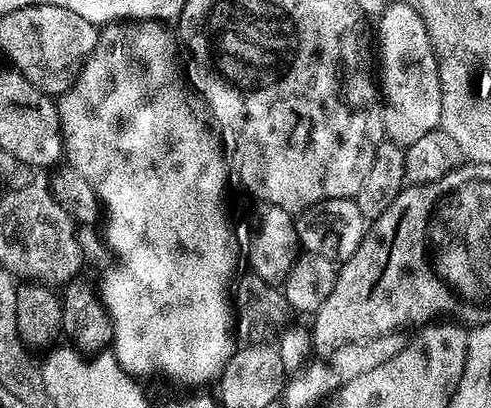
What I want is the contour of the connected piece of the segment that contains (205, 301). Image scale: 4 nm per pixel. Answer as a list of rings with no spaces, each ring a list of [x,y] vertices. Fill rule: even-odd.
[[[114,22],[104,25],[100,29],[95,50],[85,62],[85,69],[77,76],[73,87],[56,101],[56,106],[61,119],[65,152],[67,158],[69,156],[73,162],[71,164],[72,171],[78,172],[83,178],[87,178],[87,182],[91,182],[95,194],[107,209],[109,225],[106,226],[105,230],[103,229],[103,236],[112,255],[114,257],[121,256],[122,262],[125,263],[125,276],[113,276],[110,278],[109,284],[100,285],[99,288],[101,301],[105,303],[105,309],[113,320],[113,339],[111,341],[113,355],[116,356],[122,368],[130,374],[161,370],[169,376],[174,376],[177,380],[182,380],[185,384],[201,384],[204,380],[216,381],[224,370],[226,362],[232,358],[235,351],[231,320],[229,324],[229,310],[231,312],[229,297],[231,280],[229,284],[229,278],[233,274],[235,232],[231,224],[229,228],[229,212],[225,209],[225,168],[227,172],[227,164],[223,159],[222,145],[212,131],[209,133],[197,121],[196,114],[189,109],[189,104],[185,101],[185,94],[181,90],[180,82],[177,81],[179,48],[175,43],[174,33],[170,29],[168,32],[165,28],[168,27],[161,22]]]

